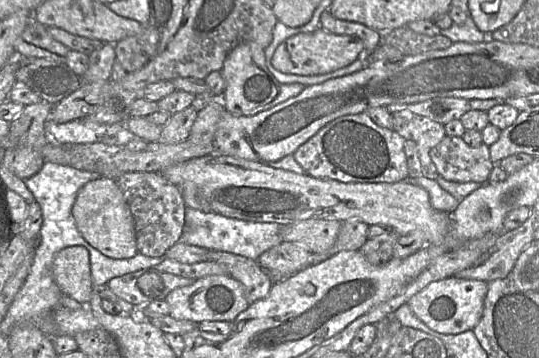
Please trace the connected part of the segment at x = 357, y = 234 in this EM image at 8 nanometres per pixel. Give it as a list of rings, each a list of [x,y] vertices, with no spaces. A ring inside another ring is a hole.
[[[361,220],[342,222],[334,245],[324,253],[313,253],[309,265],[318,264],[341,251],[359,251],[368,239],[368,228],[369,225]]]

